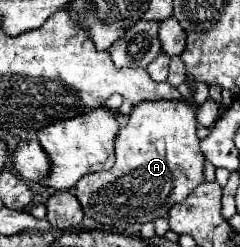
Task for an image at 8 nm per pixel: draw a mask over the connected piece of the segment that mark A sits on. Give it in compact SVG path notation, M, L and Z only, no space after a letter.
M143 101L133 107L127 125L123 125L115 137L115 165L109 171L81 177L73 187L85 217L95 219L103 227L121 229L123 225L143 225L147 221L167 217L171 205L185 201L185 197L205 181L205 157L199 151L195 111L195 105L185 101Z

